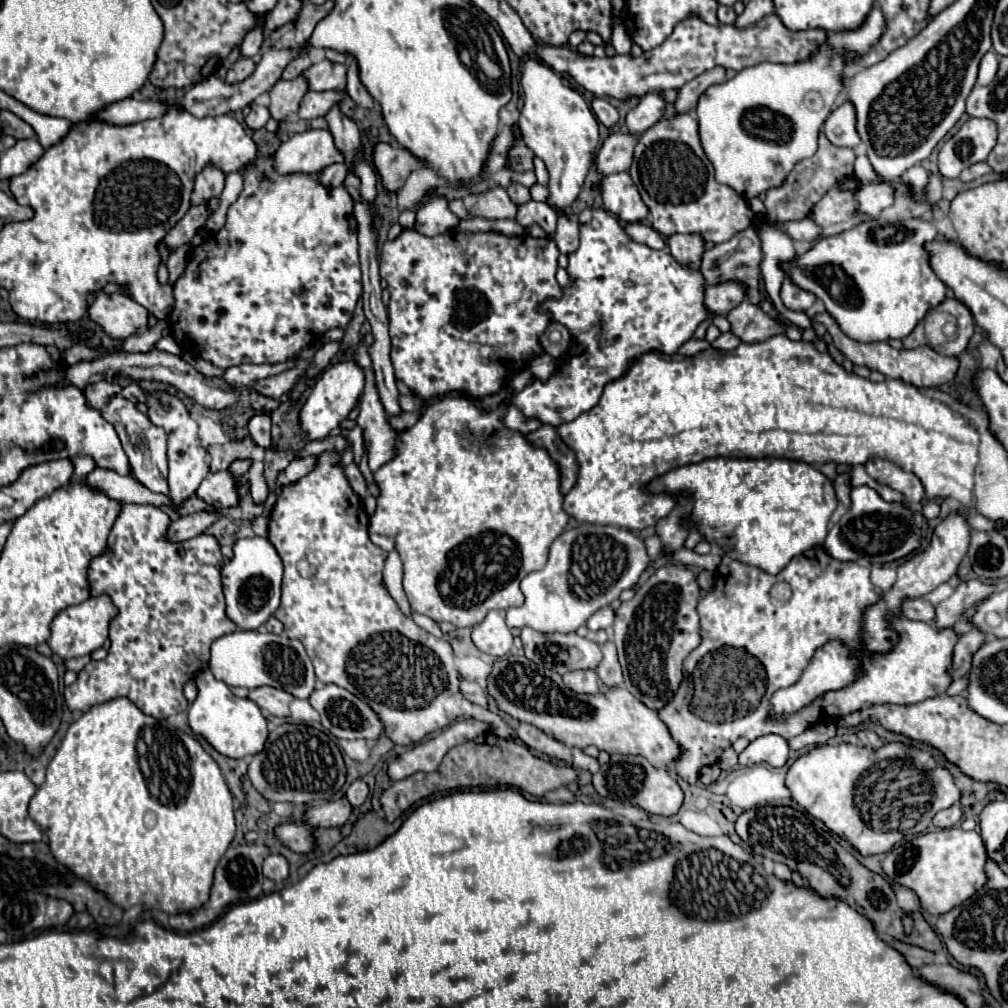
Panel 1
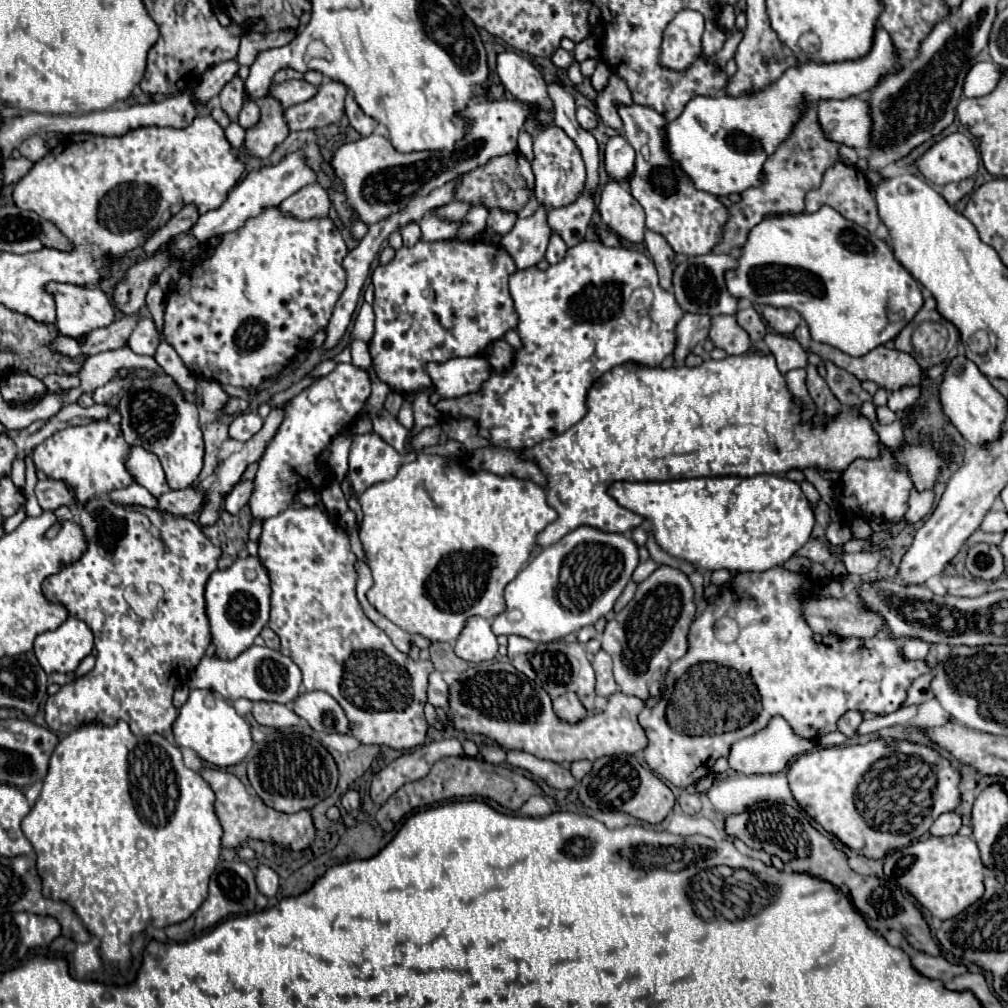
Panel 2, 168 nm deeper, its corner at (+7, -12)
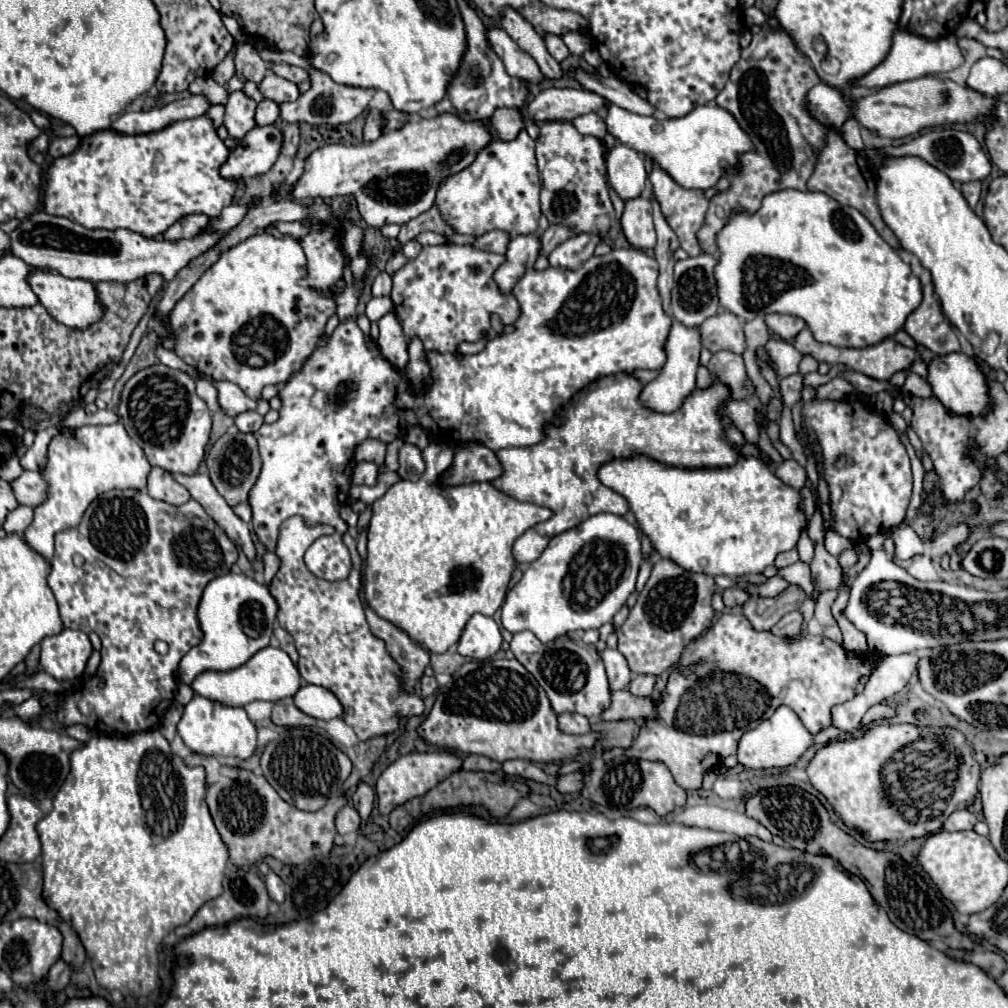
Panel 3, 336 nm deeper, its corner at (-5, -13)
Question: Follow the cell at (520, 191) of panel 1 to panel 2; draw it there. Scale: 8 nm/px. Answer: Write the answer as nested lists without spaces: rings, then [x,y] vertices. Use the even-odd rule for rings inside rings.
[[[491,211],[487,217],[487,227],[485,233],[489,235],[489,241],[495,243],[495,235],[505,235],[513,223],[517,221],[517,215],[503,215],[503,211]]]

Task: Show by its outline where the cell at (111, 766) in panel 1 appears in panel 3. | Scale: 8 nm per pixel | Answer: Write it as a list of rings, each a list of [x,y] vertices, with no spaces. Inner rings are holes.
[[[147,730],[129,736],[93,736],[81,748],[71,752],[71,772],[53,800],[53,810],[37,824],[37,834],[43,848],[43,882],[45,882],[43,900],[51,908],[55,908],[59,916],[77,930],[87,954],[93,960],[95,978],[103,988],[121,990],[125,996],[131,992],[135,996],[151,994],[159,986],[157,948],[163,936],[173,932],[177,926],[187,924],[205,902],[221,894],[221,880],[225,874],[229,852],[215,828],[215,822],[211,820],[205,794],[207,794],[207,784],[205,784],[203,768],[187,766],[185,760],[171,750],[167,738],[159,730]]]

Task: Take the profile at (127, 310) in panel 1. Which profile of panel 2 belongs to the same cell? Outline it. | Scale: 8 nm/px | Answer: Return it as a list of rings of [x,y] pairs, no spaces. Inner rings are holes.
[[[51,281],[45,285],[45,291],[55,297],[55,307],[57,307],[55,325],[67,337],[81,337],[83,333],[111,325],[115,319],[115,309],[113,309],[111,301],[97,285],[83,287],[83,285],[69,285],[69,283],[53,283]]]

